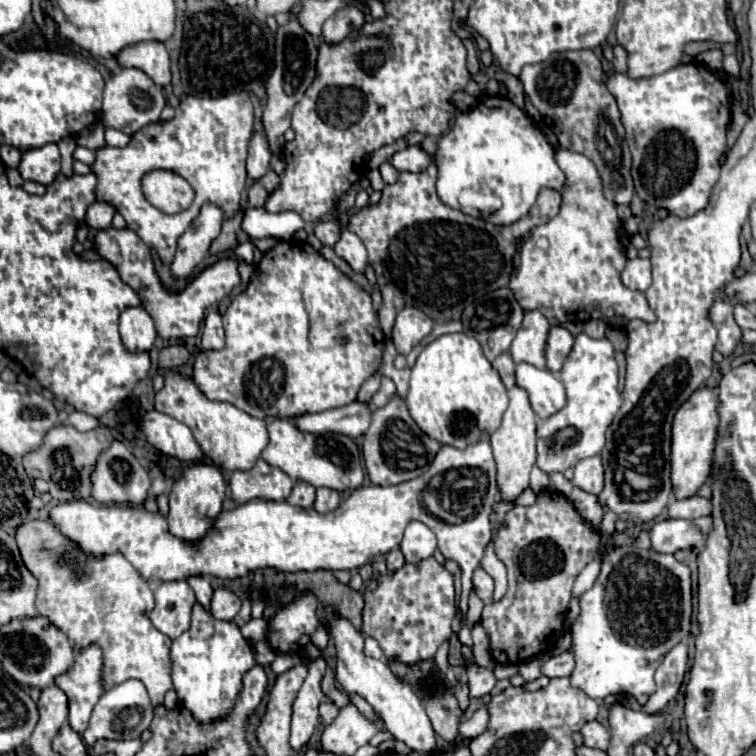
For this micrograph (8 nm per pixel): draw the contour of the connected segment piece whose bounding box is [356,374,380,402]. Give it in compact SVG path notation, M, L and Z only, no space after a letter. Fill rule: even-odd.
M374 374L374 376L370 376L370 378L366 380L366 384L362 384L356 400L358 400L358 402L368 402L368 400L378 392L378 388L380 388L380 374Z

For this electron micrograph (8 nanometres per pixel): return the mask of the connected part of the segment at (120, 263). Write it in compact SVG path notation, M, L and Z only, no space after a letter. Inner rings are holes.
M116 228L100 230L96 234L96 250L100 252L100 256L104 260L112 262L114 268L118 270L118 274L122 276L122 280L138 292L138 296L142 300L142 306L154 318L154 324L156 324L158 334L162 338L166 338L166 340L196 336L198 330L200 330L200 322L202 322L206 310L212 304L218 304L224 296L230 294L230 290L236 284L240 284L238 264L234 260L224 258L224 260L218 260L214 266L206 268L182 292L170 294L170 292L166 292L162 288L160 278L154 272L154 264L152 264L152 258L150 258L150 248L144 242L140 242L140 238L132 230L116 230Z

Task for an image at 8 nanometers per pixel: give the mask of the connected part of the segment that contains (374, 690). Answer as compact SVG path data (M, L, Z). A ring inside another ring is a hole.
M328 610L328 624L330 624L330 636L334 640L336 652L338 652L338 666L336 666L336 680L342 684L346 692L360 694L382 718L386 724L386 730L394 734L396 740L402 740L416 752L436 752L436 738L432 724L422 708L420 698L414 694L414 690L400 682L388 668L384 660L366 658L364 648L364 636L358 632L346 618L334 616L334 612Z

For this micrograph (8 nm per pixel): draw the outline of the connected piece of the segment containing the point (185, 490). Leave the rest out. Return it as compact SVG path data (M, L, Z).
M194 462L180 470L180 478L174 480L170 490L170 512L168 512L168 526L170 532L184 540L198 540L206 534L206 528L212 526L216 516L222 510L226 494L226 482L222 472L214 464Z

